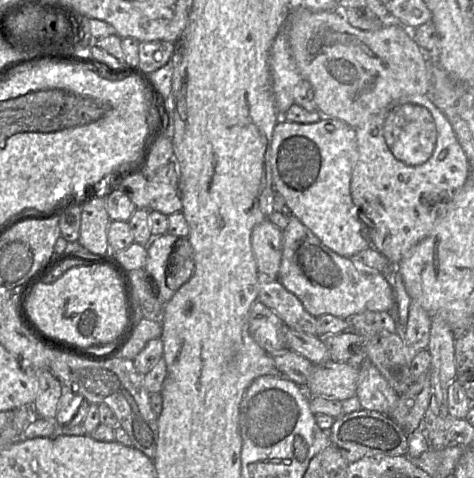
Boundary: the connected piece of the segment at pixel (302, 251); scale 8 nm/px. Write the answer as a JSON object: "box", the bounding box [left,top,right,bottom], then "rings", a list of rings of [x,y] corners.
{"box":[278,215,395,320],"rings":[[[294,215],[282,230],[282,258],[278,280],[314,317],[333,315],[349,320],[365,311],[392,312],[395,295],[388,276],[371,268],[359,270],[351,258],[340,256],[326,247]]]}

